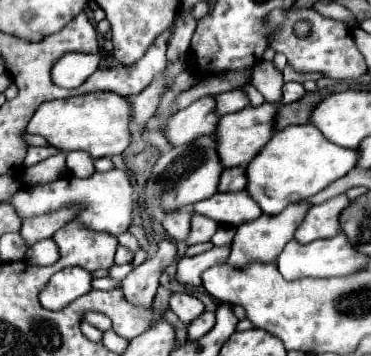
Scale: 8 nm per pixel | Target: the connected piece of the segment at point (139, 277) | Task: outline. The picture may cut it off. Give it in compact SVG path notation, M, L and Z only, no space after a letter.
M160 241L156 245L154 257L146 259L122 281L120 289L122 289L124 297L128 299L128 303L148 309L156 295L158 279L160 279L162 271L174 261L174 257L176 257L176 245L172 241Z

